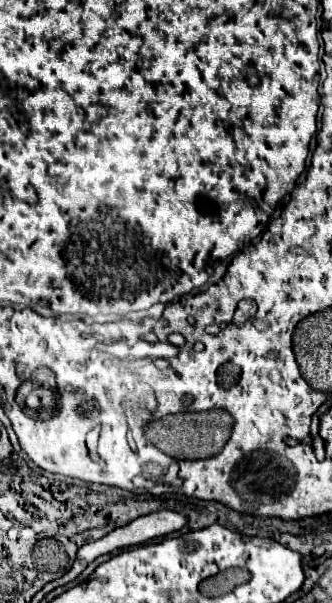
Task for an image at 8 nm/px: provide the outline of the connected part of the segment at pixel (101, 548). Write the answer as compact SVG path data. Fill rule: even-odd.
M155 511L149 515L137 517L135 521L107 533L105 537L91 541L91 543L85 543L77 553L77 561L91 563L93 559L97 559L105 553L113 553L117 549L141 545L149 539L175 533L181 527L185 527L187 521L189 521L187 515L177 513L177 511Z

